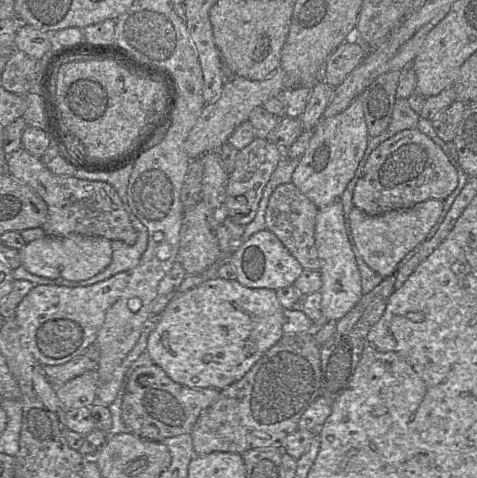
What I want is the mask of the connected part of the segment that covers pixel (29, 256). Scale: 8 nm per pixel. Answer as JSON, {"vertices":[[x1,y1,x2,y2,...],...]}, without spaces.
{"vertices":[[72,234,64,237,44,236,26,243,20,250,21,265,30,273,71,281,87,280,104,270,112,260,111,241,104,237]]}

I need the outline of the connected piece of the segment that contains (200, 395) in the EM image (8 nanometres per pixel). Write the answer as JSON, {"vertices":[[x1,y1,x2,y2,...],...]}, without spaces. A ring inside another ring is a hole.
{"vertices":[[158,365,143,366,132,372,125,385,122,420,134,433,152,441,190,433,200,415,220,395,215,388,190,388,173,381]]}

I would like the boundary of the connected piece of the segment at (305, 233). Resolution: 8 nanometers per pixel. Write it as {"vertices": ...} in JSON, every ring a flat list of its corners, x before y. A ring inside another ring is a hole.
{"vertices":[[291,182,277,186,265,211,266,228,272,231,304,269,319,270,320,259,315,243,318,208]]}

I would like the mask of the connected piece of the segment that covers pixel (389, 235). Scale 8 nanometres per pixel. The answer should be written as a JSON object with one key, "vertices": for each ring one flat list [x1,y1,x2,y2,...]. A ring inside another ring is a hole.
{"vertices":[[428,199,411,208,392,210,381,215,369,215,354,206,349,214,354,245,371,270,383,278,391,276,407,254,427,239,442,213,443,204,443,200]]}

